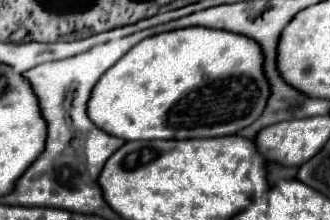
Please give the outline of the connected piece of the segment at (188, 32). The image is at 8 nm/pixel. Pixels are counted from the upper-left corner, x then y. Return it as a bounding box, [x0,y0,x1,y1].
[88,27,272,141]

